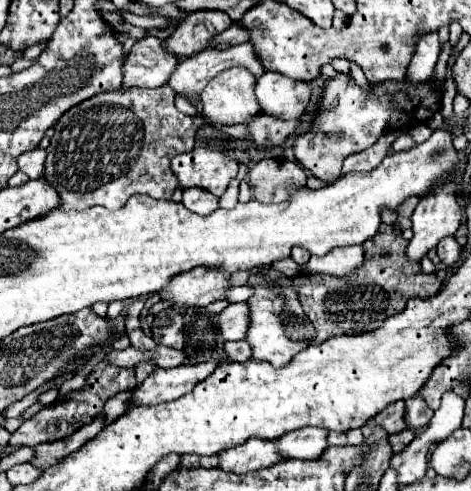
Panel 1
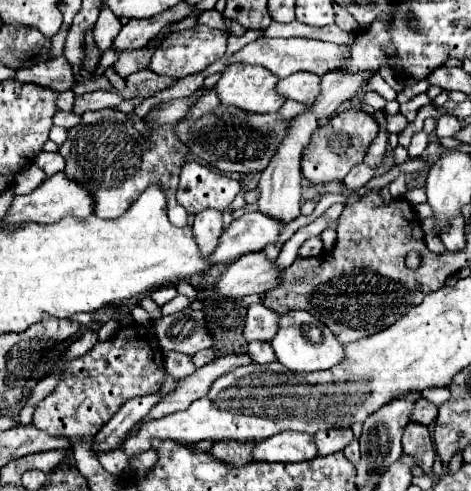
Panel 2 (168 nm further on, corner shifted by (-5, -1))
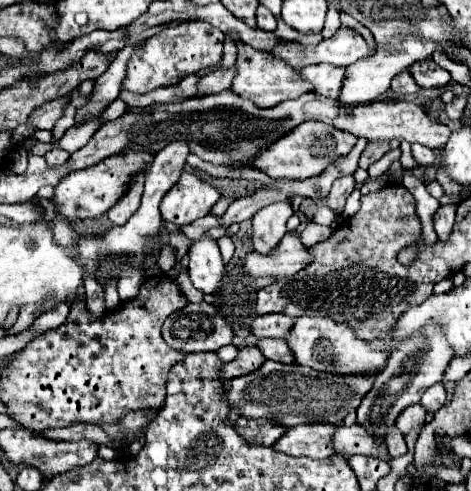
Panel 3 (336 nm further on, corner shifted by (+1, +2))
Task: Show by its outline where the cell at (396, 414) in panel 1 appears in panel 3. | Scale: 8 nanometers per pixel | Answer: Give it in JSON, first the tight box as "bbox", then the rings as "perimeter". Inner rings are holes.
{"bbox":[420,383,446,411],"perimeter":[[[436,383],[434,387],[430,387],[430,389],[426,389],[426,391],[424,391],[424,395],[422,395],[422,401],[420,401],[420,403],[426,407],[426,411],[438,411],[438,409],[442,407],[444,399],[446,399],[444,385],[442,385],[442,383]]]}

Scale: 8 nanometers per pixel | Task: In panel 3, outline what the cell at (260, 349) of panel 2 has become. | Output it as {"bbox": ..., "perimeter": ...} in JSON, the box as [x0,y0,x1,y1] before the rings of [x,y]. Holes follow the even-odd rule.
{"bbox":[260,339,296,363],"perimeter":[[[260,339],[260,351],[264,351],[266,359],[280,361],[280,363],[296,363],[294,355],[290,355],[290,347],[284,339]]]}

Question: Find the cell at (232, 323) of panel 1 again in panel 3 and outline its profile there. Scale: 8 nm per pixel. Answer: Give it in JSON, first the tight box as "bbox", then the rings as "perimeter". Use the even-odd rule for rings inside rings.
{"bbox":[252,313,294,339],"perimeter":[[[270,313],[256,317],[252,323],[252,333],[256,337],[276,337],[276,339],[286,339],[290,335],[290,327],[294,327],[294,317],[280,315],[280,313]]]}

